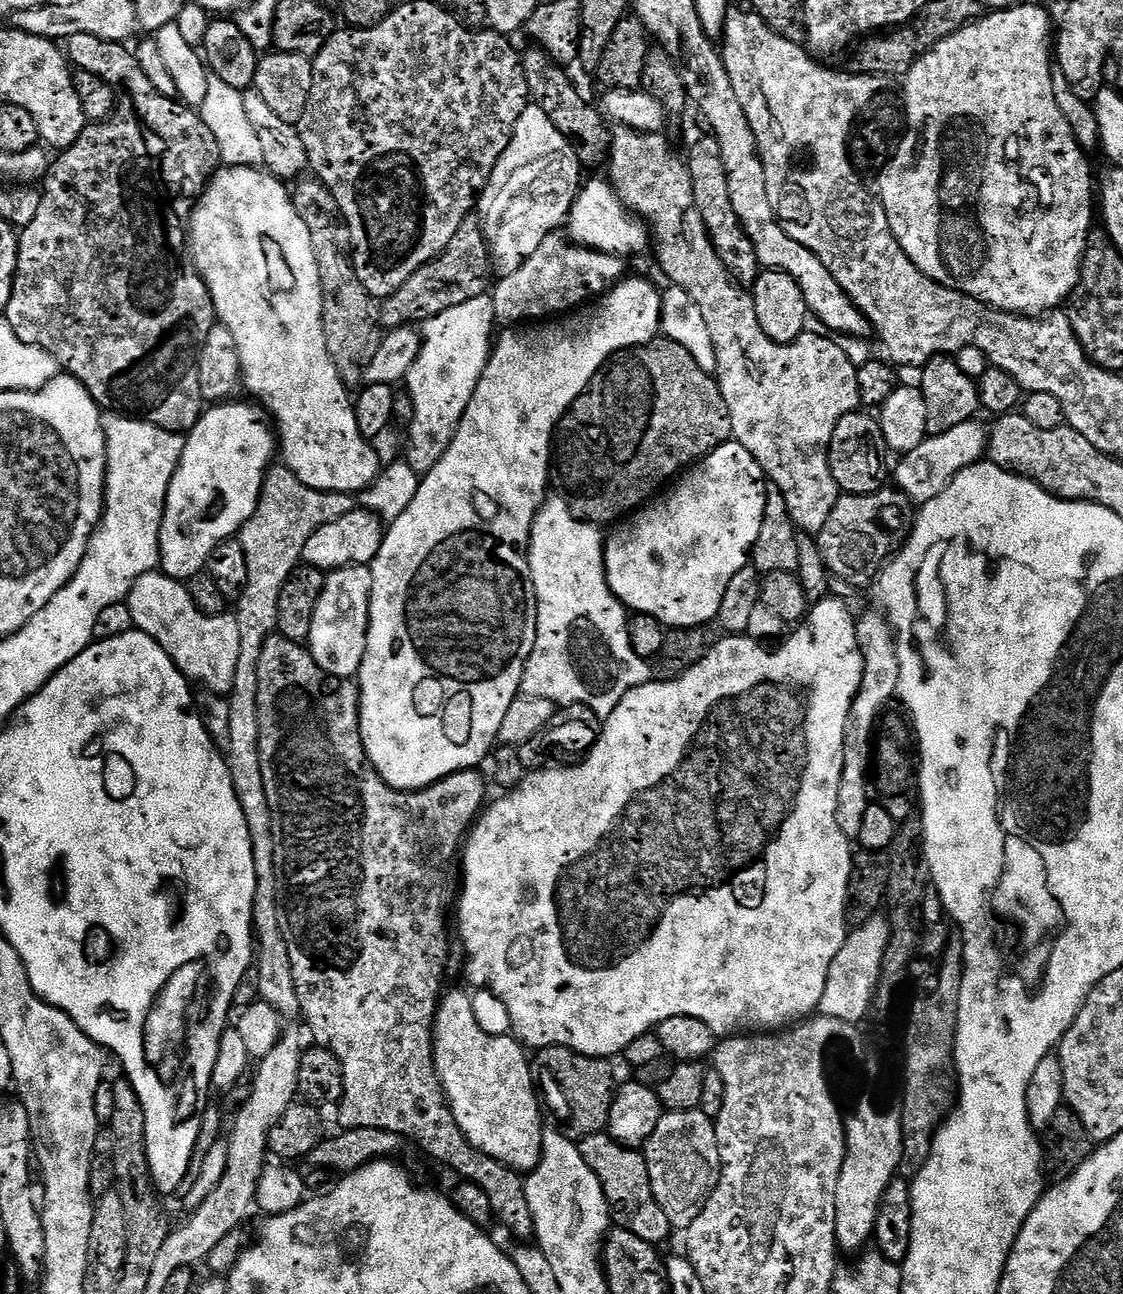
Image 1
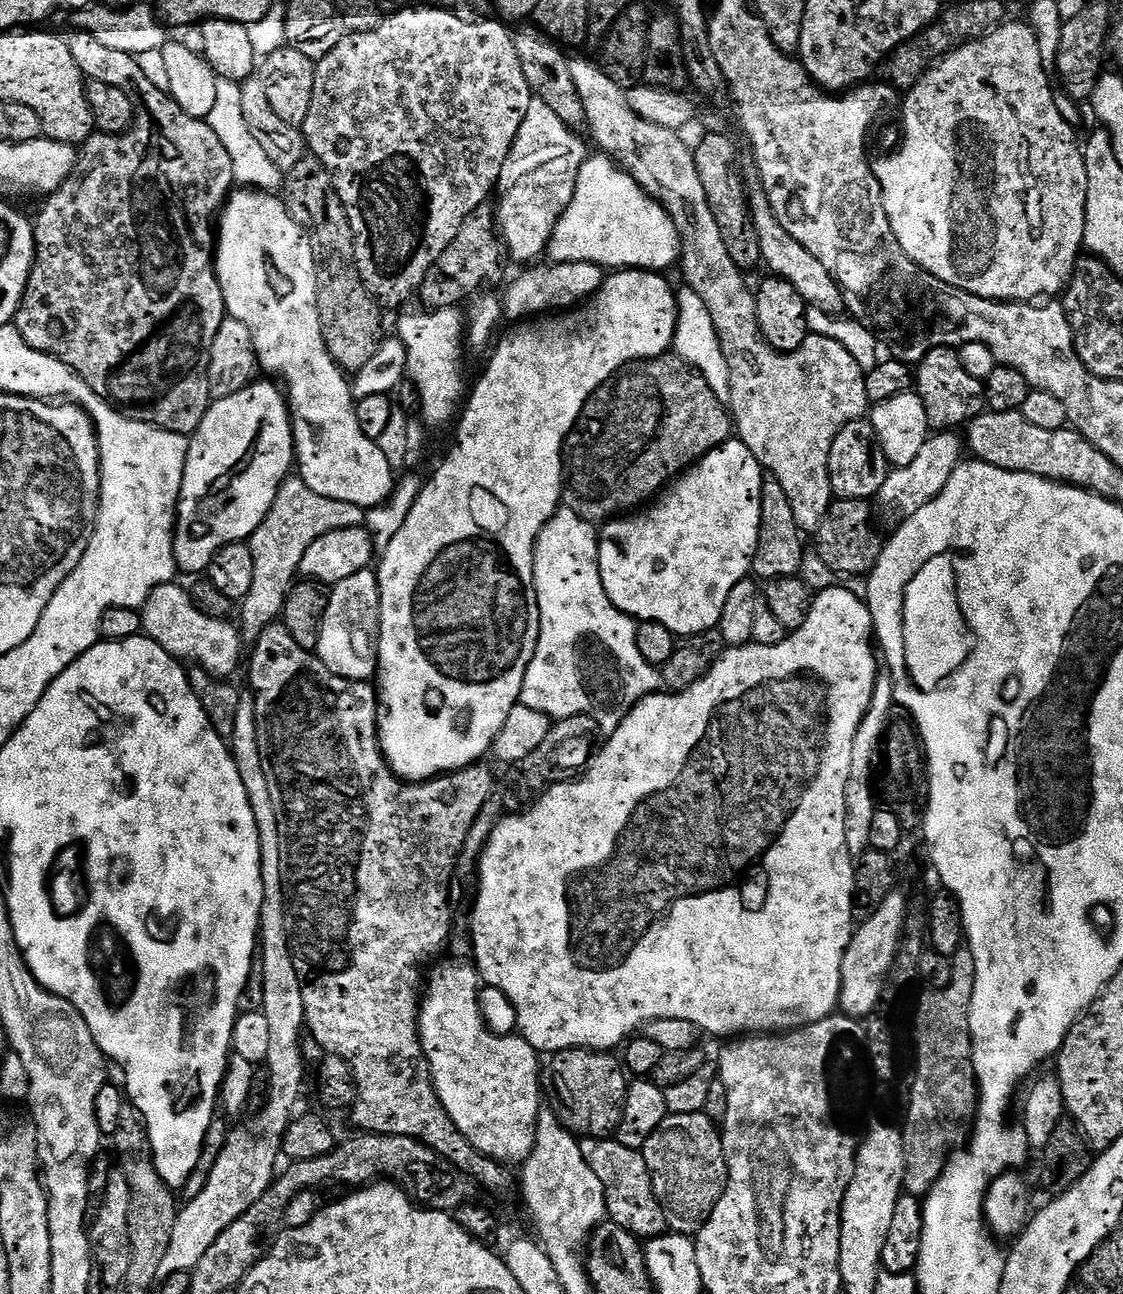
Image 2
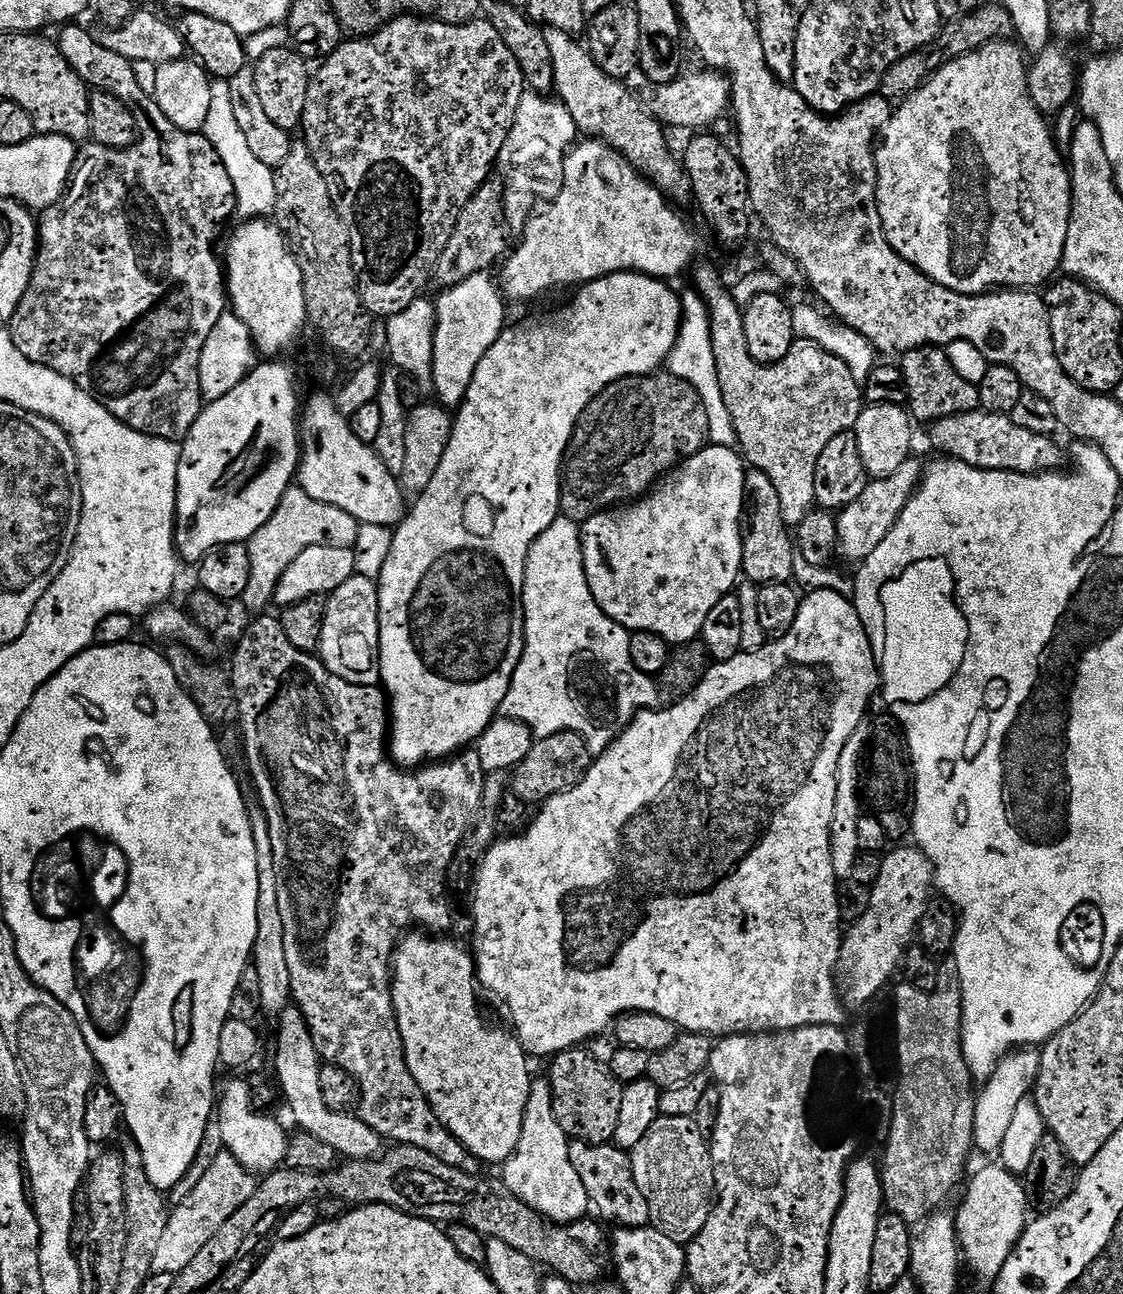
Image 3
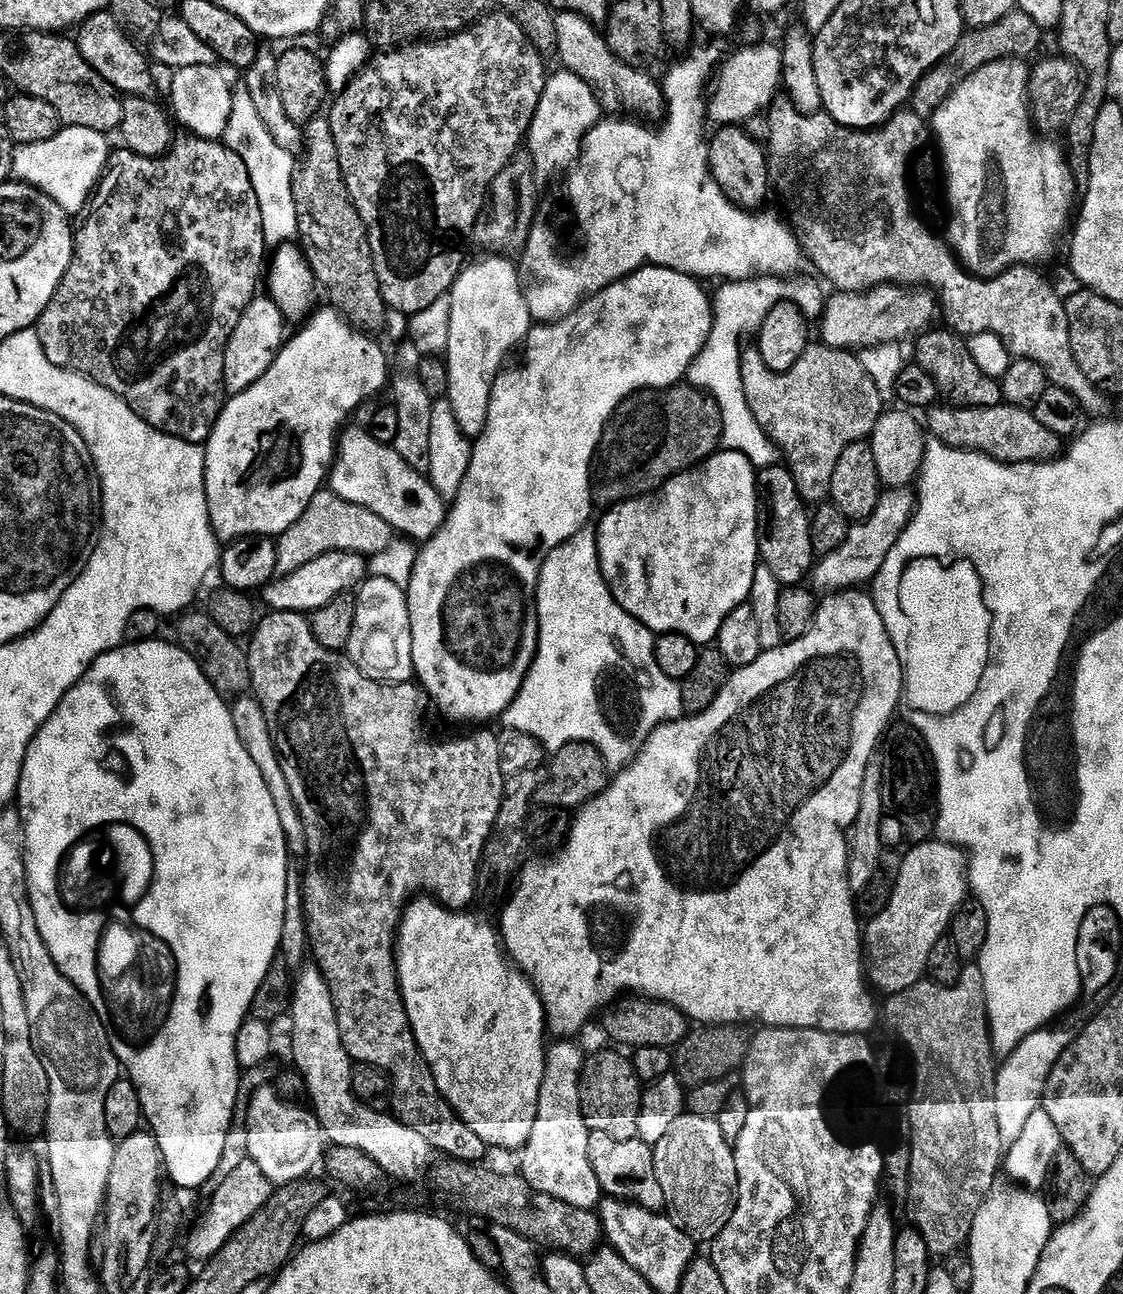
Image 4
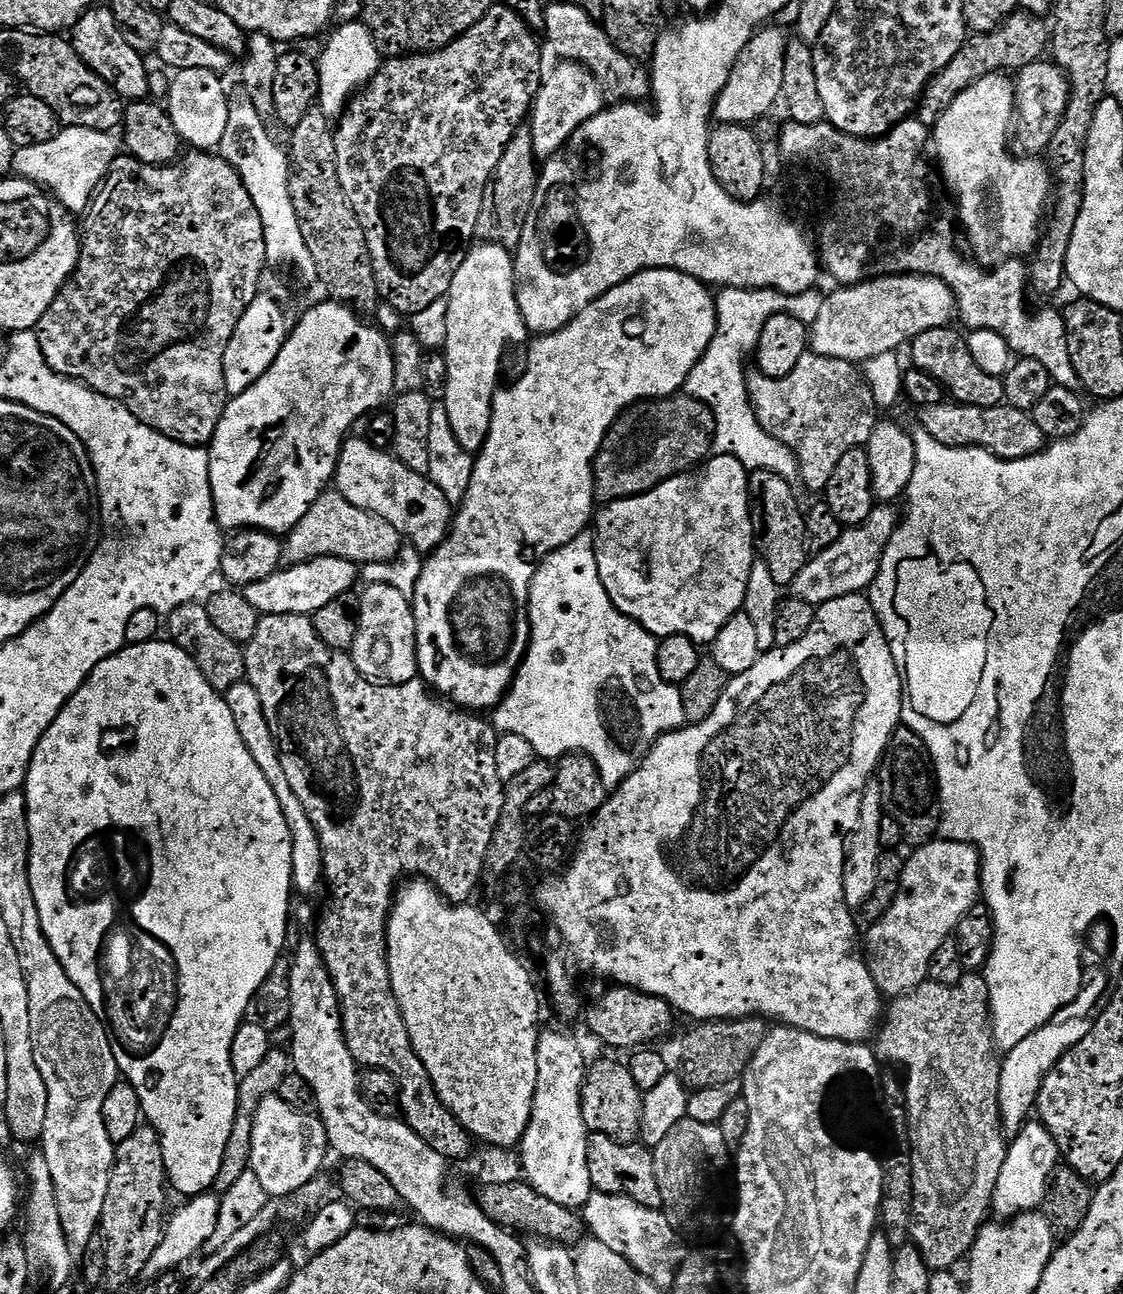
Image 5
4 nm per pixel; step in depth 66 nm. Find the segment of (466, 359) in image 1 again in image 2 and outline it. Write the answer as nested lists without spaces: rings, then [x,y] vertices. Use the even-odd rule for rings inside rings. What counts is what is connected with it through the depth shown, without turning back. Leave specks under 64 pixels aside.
[[[453,306],[422,314],[406,314],[398,320],[396,336],[407,350],[406,376],[417,388],[420,418],[429,429],[438,428],[451,418],[453,421],[466,392],[462,370],[457,362],[460,358],[460,340],[456,331],[462,326],[462,316],[458,311]]]

